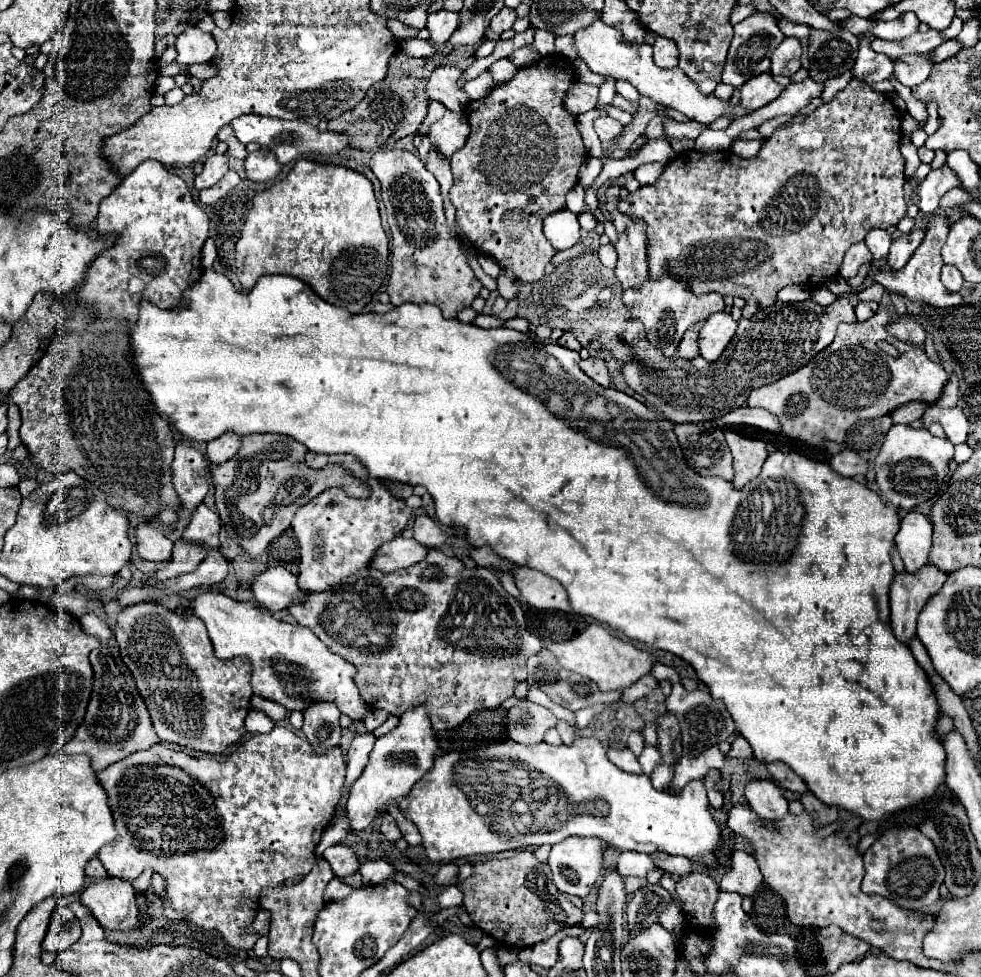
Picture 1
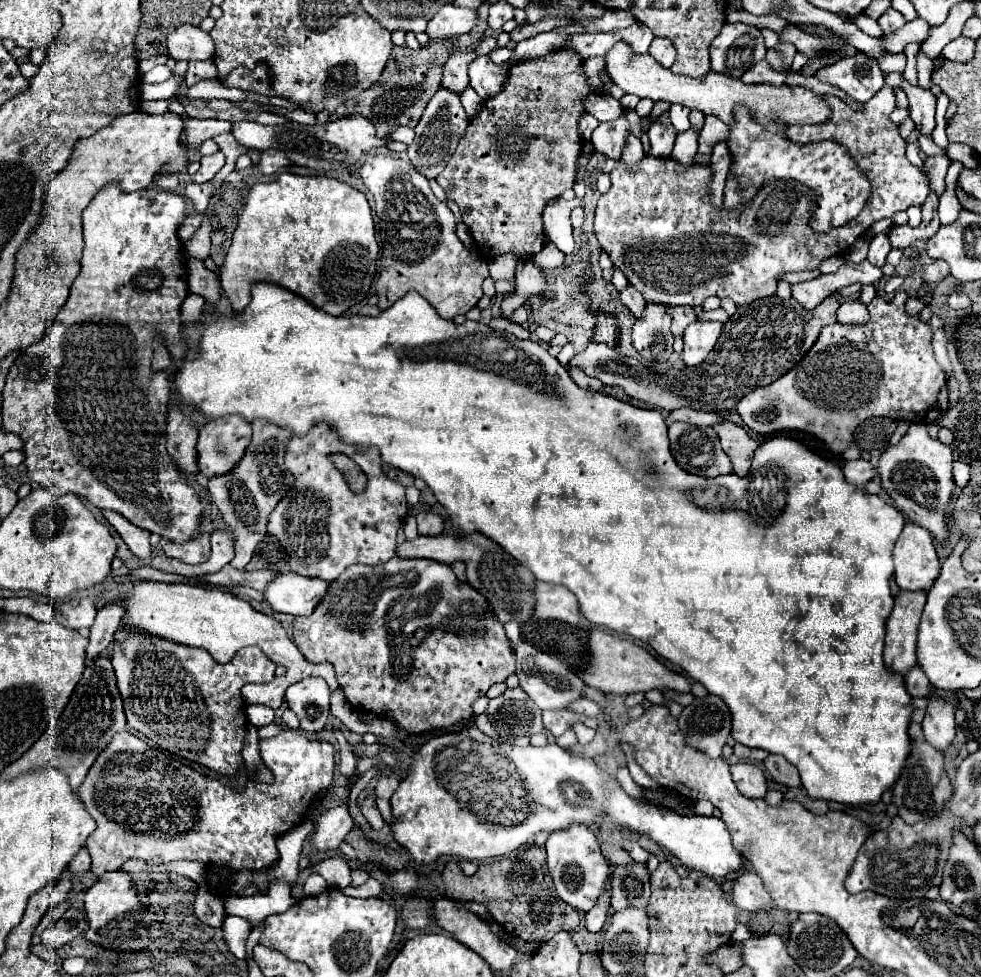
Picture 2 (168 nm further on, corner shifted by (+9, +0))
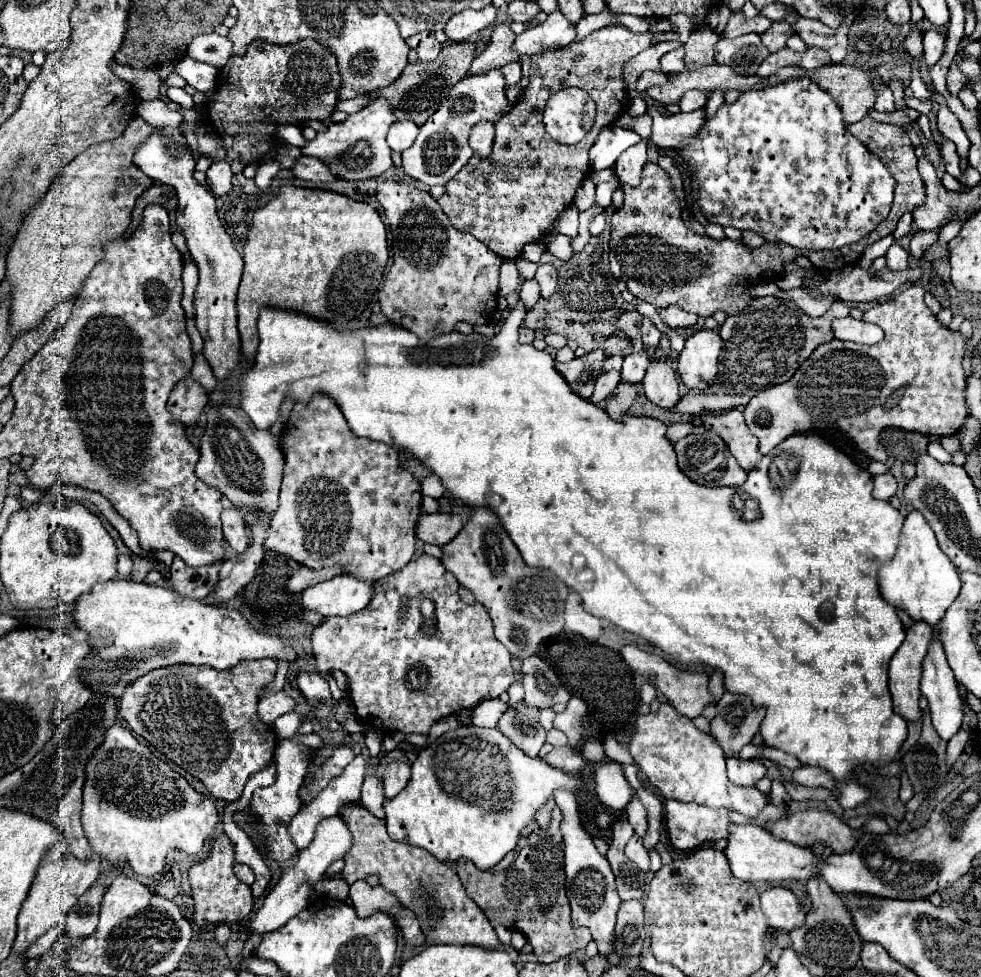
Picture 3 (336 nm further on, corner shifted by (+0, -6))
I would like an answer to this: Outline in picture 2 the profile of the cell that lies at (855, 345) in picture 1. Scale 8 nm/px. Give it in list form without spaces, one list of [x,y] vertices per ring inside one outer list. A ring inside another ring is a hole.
[[[897,292],[893,302],[873,298],[869,304],[871,320],[865,326],[843,326],[841,322],[825,326],[815,346],[785,376],[769,386],[755,388],[739,400],[737,412],[745,426],[761,436],[789,430],[807,432],[819,438],[831,452],[841,454],[851,446],[853,430],[869,416],[885,416],[925,425],[936,422],[949,409],[947,380],[933,356],[931,326],[921,322],[919,316],[907,316],[905,300],[905,292]]]

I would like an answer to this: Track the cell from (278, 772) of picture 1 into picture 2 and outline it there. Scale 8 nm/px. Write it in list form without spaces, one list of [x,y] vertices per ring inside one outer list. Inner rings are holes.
[[[281,730],[281,732],[279,732],[277,736],[273,736],[273,738],[263,738],[263,740],[259,740],[259,752],[261,752],[261,758],[263,758],[265,766],[267,766],[267,768],[271,770],[271,774],[273,774],[273,782],[271,782],[271,784],[265,784],[265,782],[251,782],[251,780],[241,780],[241,782],[233,782],[233,784],[223,784],[223,782],[217,780],[217,778],[209,778],[209,776],[199,774],[197,770],[193,770],[193,768],[185,766],[183,762],[171,758],[171,756],[165,754],[163,750],[157,750],[157,748],[147,746],[141,738],[133,736],[131,732],[121,732],[121,734],[117,734],[117,736],[111,740],[111,744],[99,754],[99,758],[97,758],[95,764],[91,766],[87,778],[85,778],[83,784],[79,786],[79,798],[85,802],[87,812],[89,812],[89,814],[95,818],[95,822],[97,822],[97,830],[87,838],[87,850],[89,850],[91,860],[93,860],[91,872],[93,872],[95,876],[101,876],[101,874],[105,874],[105,872],[109,872],[109,870],[119,870],[121,864],[123,864],[125,860],[129,860],[129,858],[141,858],[141,860],[145,860],[145,862],[149,862],[149,864],[163,864],[163,862],[171,862],[171,860],[191,860],[191,862],[199,862],[199,864],[203,864],[203,866],[207,868],[205,878],[207,878],[209,888],[213,890],[215,896],[219,896],[219,898],[225,900],[225,898],[229,896],[229,886],[231,886],[227,878],[231,878],[231,876],[235,876],[235,874],[239,874],[239,872],[245,872],[245,870],[247,870],[247,872],[259,872],[259,870],[271,868],[271,866],[279,860],[279,852],[277,852],[277,846],[275,846],[277,840],[279,840],[283,834],[287,834],[289,830],[293,830],[293,828],[297,828],[299,824],[303,824],[305,818],[301,818],[301,816],[307,816],[309,804],[311,804],[321,792],[327,792],[327,790],[329,790],[331,782],[333,782],[333,772],[335,772],[335,758],[333,758],[335,750],[333,750],[333,744],[331,744],[331,742],[323,742],[323,740],[315,740],[315,738],[309,740],[309,738],[305,738],[305,736],[295,734],[293,730]]]

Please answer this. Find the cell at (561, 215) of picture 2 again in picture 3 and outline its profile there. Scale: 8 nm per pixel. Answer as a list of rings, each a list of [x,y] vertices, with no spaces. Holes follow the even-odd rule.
[[[612,180],[612,182],[598,184],[598,186],[596,186],[596,204],[600,204],[600,206],[610,206],[612,194],[614,194],[616,188],[620,188],[620,180]]]

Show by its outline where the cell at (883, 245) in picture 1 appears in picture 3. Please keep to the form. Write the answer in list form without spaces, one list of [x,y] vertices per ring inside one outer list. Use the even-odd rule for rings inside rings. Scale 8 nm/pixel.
[[[894,244],[888,252],[886,252],[886,262],[890,270],[906,270],[908,268],[908,250],[904,250],[900,244]]]

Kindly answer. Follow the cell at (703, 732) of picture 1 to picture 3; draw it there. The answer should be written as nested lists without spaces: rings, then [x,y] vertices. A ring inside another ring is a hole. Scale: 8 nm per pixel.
[[[724,692],[716,704],[718,716],[710,722],[712,736],[724,748],[724,752],[740,752],[756,736],[764,710],[754,708],[752,700],[740,694]]]

